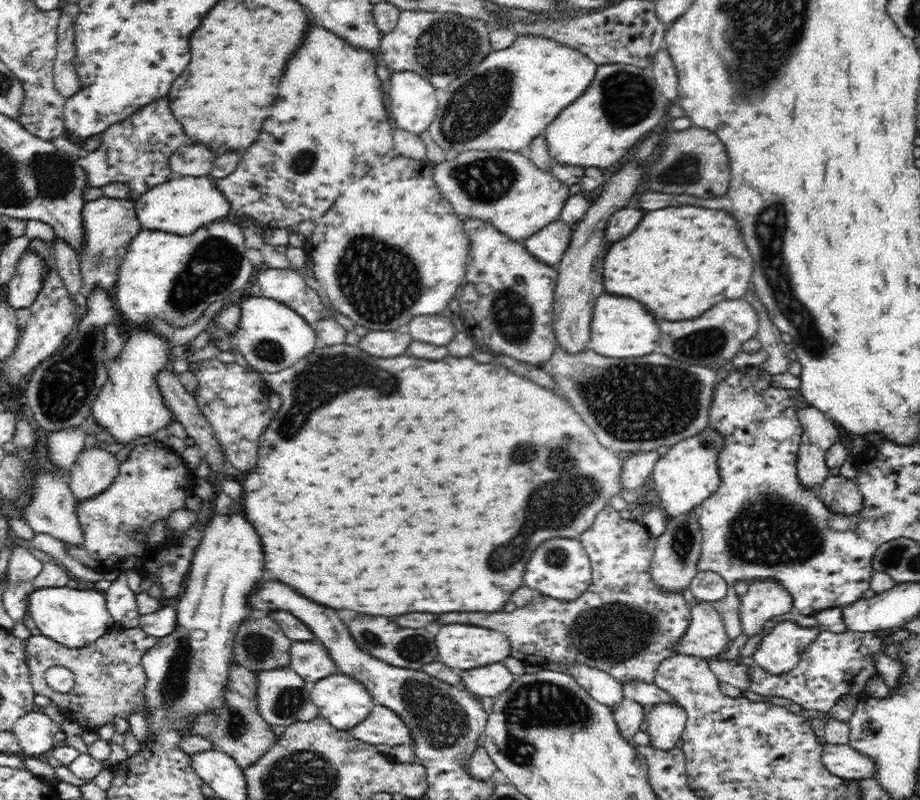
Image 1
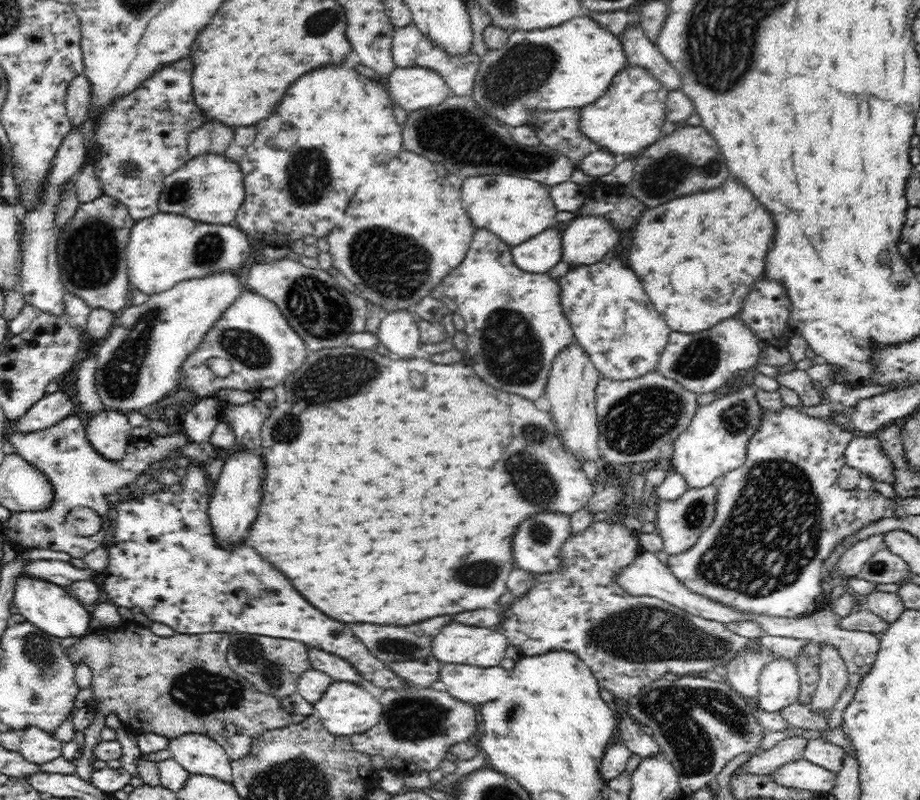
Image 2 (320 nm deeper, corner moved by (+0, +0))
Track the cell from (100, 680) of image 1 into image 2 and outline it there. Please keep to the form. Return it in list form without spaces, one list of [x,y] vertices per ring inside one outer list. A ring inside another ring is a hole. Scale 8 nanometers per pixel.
[[[149,628],[138,630],[109,631],[108,634],[92,633],[80,642],[67,648],[72,662],[86,662],[92,669],[94,698],[98,698],[98,709],[90,705],[94,713],[116,714],[135,735],[153,732],[167,738],[178,734],[197,732],[212,737],[233,760],[250,754],[254,739],[266,730],[290,726],[294,717],[282,707],[276,697],[260,692],[242,676],[230,669],[227,651],[231,640],[230,633],[206,633],[197,635],[178,634],[162,638]]]

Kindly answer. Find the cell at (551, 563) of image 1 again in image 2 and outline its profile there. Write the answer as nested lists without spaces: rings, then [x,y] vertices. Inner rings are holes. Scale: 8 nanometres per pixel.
[[[538,512],[530,520],[524,520],[514,534],[512,554],[518,567],[535,575],[558,570],[562,545],[570,538],[570,519],[559,512]]]

